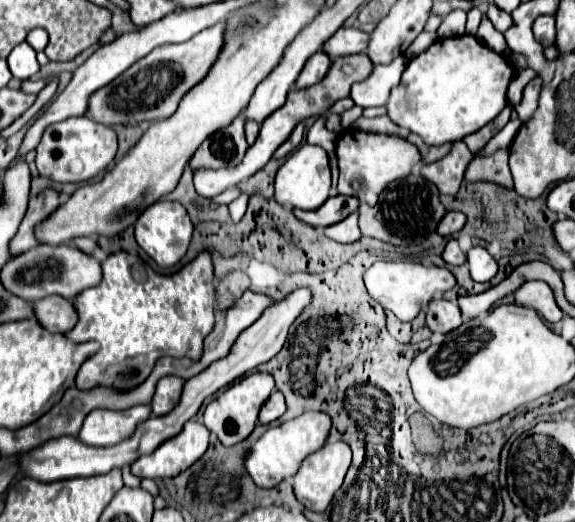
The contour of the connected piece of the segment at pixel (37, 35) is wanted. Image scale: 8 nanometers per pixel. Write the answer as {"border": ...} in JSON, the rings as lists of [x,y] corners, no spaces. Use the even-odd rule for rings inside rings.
{"border":[[[35,28],[35,30],[29,32],[27,42],[33,46],[35,52],[43,52],[45,46],[47,46],[47,42],[49,42],[49,38],[47,38],[47,32],[43,28]]]}

